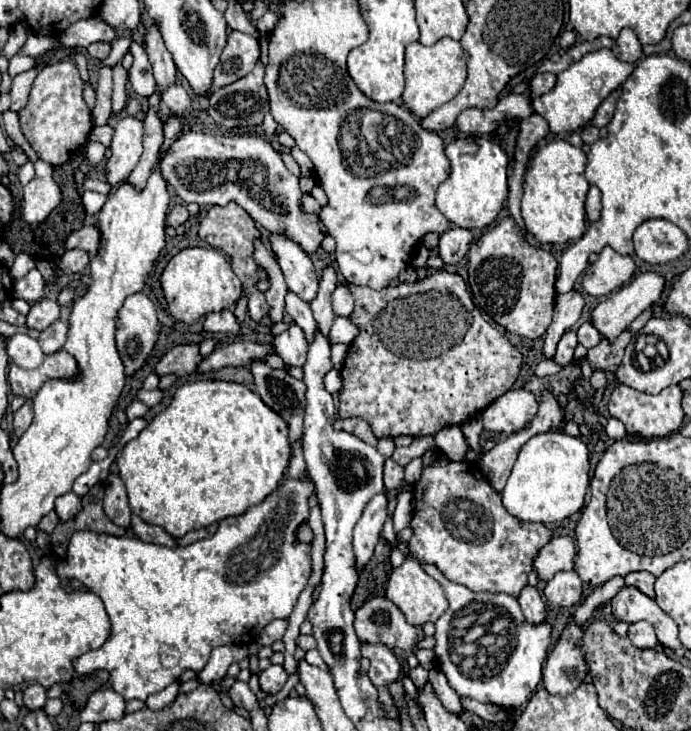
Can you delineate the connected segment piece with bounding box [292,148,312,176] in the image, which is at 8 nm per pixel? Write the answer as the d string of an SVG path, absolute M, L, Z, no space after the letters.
M292 148L292 156L298 162L298 166L302 170L302 176L306 176L306 174L312 176L312 162L310 162L310 158L302 150L298 150L298 148Z

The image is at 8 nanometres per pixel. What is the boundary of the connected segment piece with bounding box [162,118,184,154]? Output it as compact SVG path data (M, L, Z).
M168 118L168 120L164 120L166 142L164 142L164 146L162 146L162 154L170 148L170 144L172 144L174 140L180 138L180 132L182 132L182 130L184 130L184 124L182 124L180 120L176 120L176 118Z

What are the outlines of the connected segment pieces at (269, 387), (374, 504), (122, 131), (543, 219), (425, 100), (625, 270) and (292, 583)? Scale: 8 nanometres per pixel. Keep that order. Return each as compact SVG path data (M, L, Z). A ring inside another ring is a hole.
M258 360L250 364L250 372L254 376L256 392L262 402L274 410L288 424L288 440L290 446L302 438L302 420L306 408L306 386L298 384L288 372L272 370L266 362Z
M384 492L376 494L368 502L362 518L358 520L358 524L354 528L354 554L358 558L358 568L362 568L374 554L374 546L380 538L382 526L384 526L386 516L388 516L386 506L388 506L386 494Z
M124 116L114 126L112 138L112 158L106 164L108 182L118 186L118 182L126 180L128 174L134 170L142 156L142 136L144 136L144 122L136 116Z
M552 140L536 150L526 174L522 196L522 218L530 234L544 244L570 244L582 238L586 226L584 200L588 182L584 178L586 154L566 140Z
M442 38L434 46L422 46L412 42L406 46L406 90L402 94L404 106L418 118L424 118L434 108L450 102L466 82L466 58L460 42Z
M604 246L600 258L590 264L582 278L582 290L592 296L604 296L626 284L634 274L634 260L618 254L614 248Z
M284 478L282 484L258 506L252 506L248 508L244 514L240 516L230 516L230 518L224 518L220 524L218 524L218 530L212 538L204 538L204 540L198 540L190 546L176 546L176 548L166 548L166 546L158 546L158 544L146 544L142 542L140 538L126 538L126 536L108 536L108 534L98 534L98 532L90 532L90 530L84 530L84 532L74 532L70 542L68 542L68 550L66 550L66 557L61 559L54 557L56 562L56 576L60 578L60 586L64 590L68 590L68 584L72 580L78 580L82 586L86 586L90 592L98 594L100 600L104 602L104 608L110 616L110 636L108 640L98 648L98 650L90 650L78 658L72 660L72 668L74 668L74 674L76 676L84 676L84 674L90 674L94 670L108 670L110 672L110 684L116 692L120 692L124 696L124 700L146 700L150 694L158 694L160 690L164 690L170 682L174 682L184 670L194 670L194 672L200 672L208 658L210 658L210 652L216 648L216 646L224 646L224 644L252 644L258 640L258 634L262 632L262 628L266 624L270 624L272 620L276 618L288 618L294 604L298 602L298 596L300 592L304 590L308 578L310 578L310 546L308 544L294 544L296 538L294 538L294 530L304 522L308 520L308 496L314 494L314 484L310 480L294 480L294 478ZM162 644L170 644L174 646L178 652L180 652L180 662L174 666L174 668L164 668L160 664L160 646Z

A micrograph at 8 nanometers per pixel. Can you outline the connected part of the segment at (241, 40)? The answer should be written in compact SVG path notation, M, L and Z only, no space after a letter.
M236 30L230 32L228 42L220 56L220 64L214 68L212 90L218 90L246 76L254 68L254 62L258 62L258 58L260 58L260 44L254 36Z

